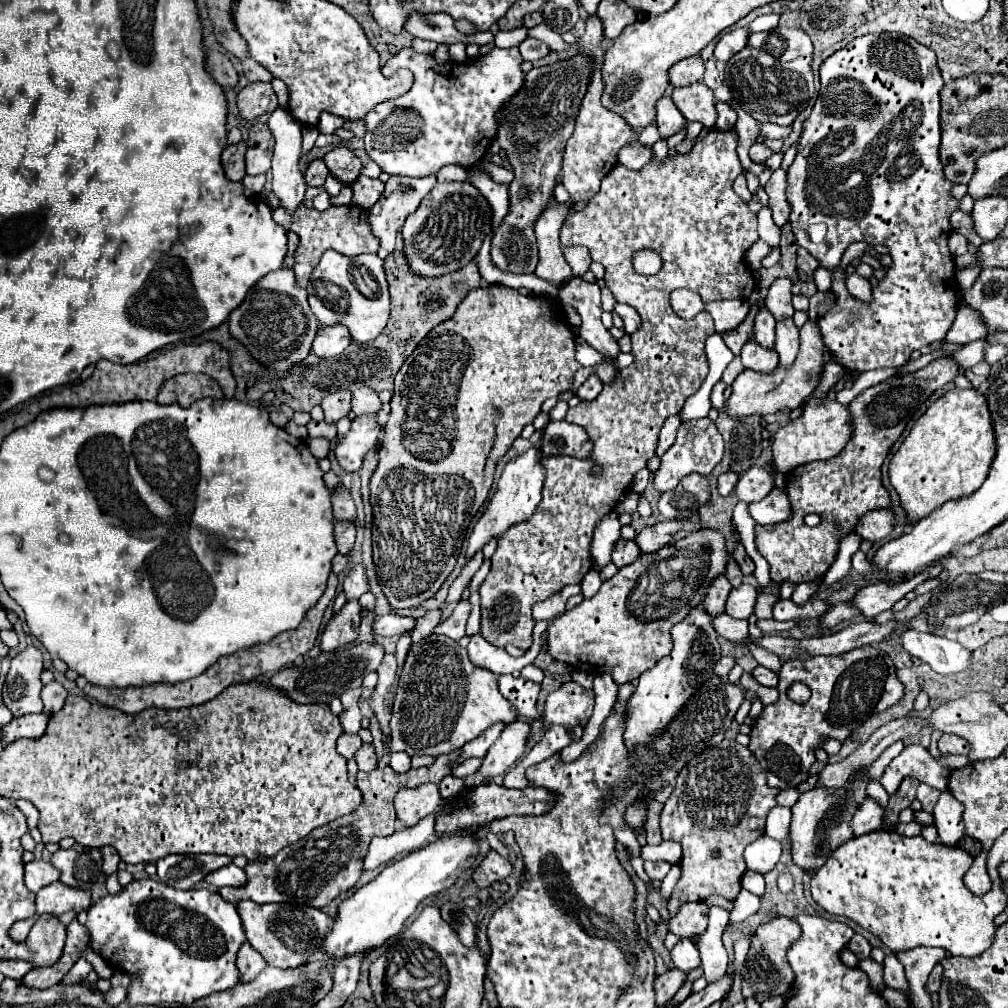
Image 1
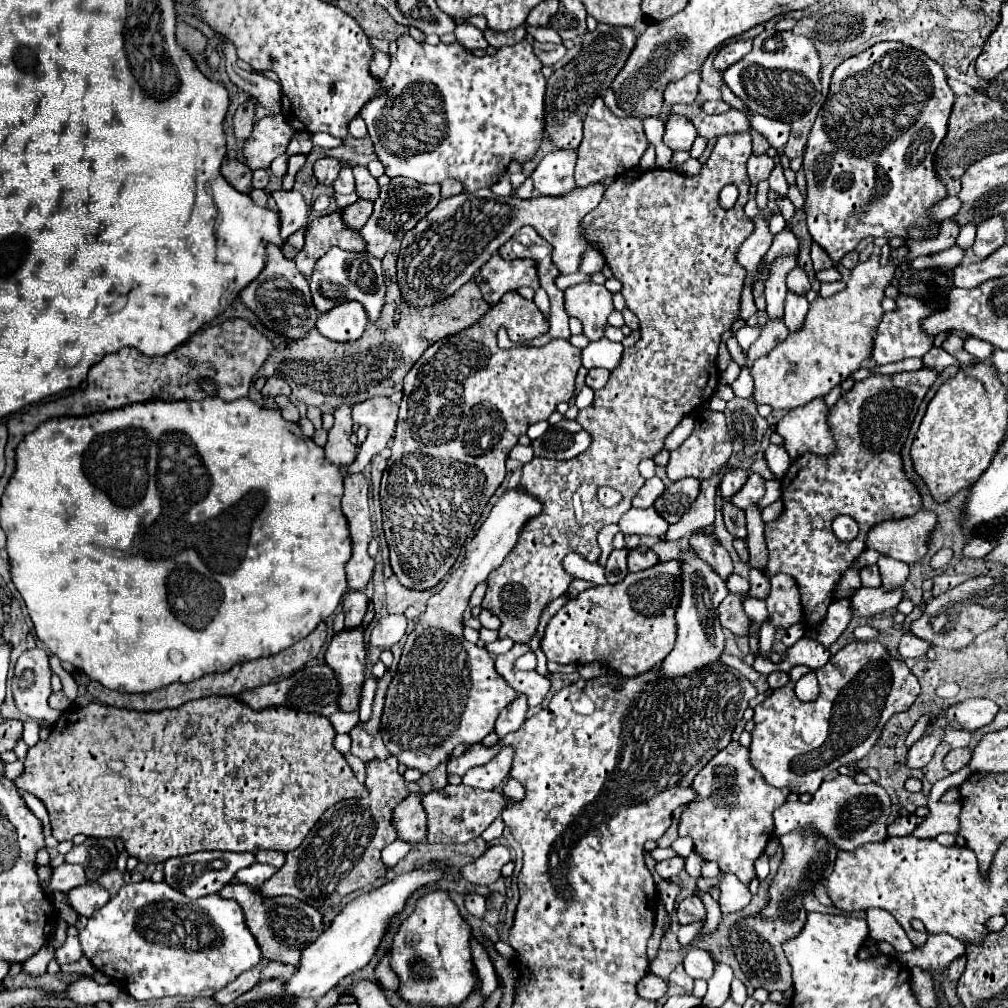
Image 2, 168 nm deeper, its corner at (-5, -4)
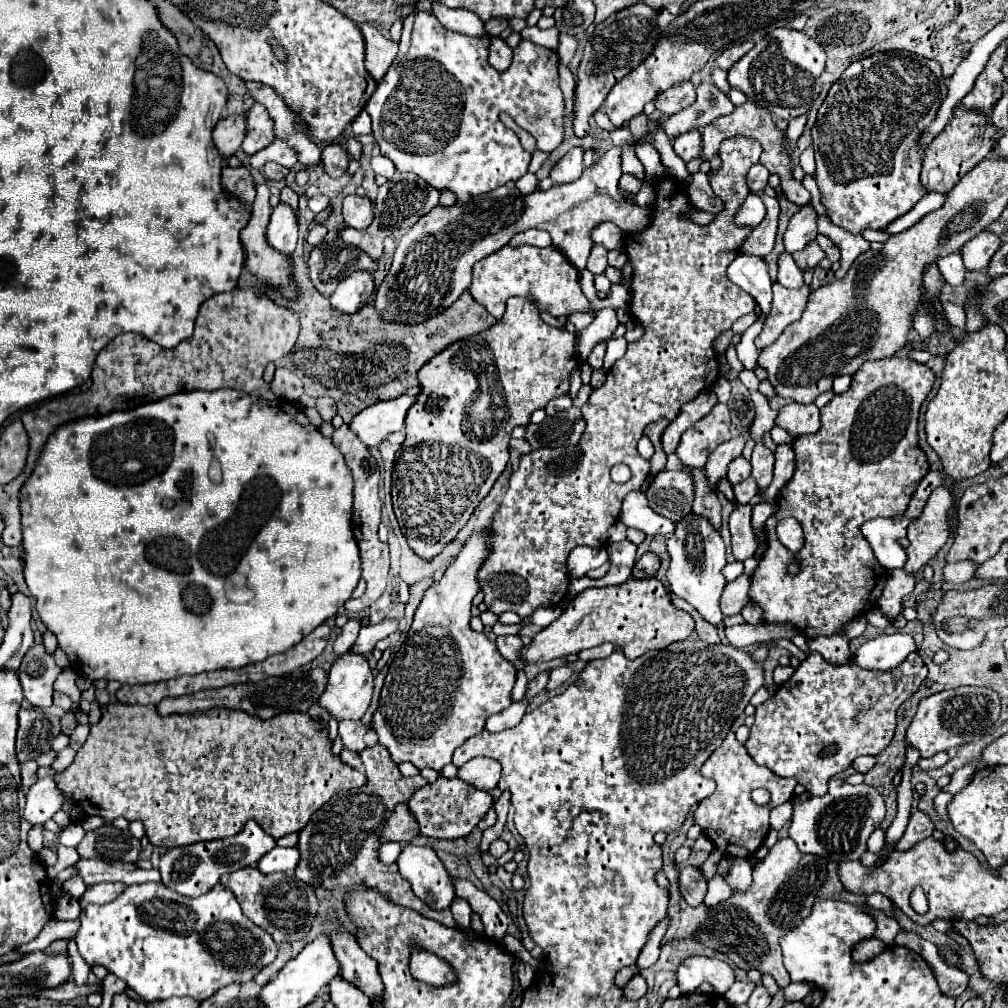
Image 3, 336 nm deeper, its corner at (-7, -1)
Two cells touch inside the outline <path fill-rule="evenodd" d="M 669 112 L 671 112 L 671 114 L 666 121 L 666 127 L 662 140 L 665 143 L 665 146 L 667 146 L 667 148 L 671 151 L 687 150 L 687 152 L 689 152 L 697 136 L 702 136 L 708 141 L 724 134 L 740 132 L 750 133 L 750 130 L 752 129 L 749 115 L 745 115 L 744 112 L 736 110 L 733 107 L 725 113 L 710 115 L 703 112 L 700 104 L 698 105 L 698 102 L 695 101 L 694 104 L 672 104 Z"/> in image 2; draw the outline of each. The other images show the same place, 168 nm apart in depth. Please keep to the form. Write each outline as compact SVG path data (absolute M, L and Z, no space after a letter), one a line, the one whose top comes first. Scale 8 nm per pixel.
M672 104L670 115L679 115L689 120L697 130L697 135L706 138L707 141L724 134L746 132L752 129L749 115L741 110L731 107L729 111L718 115L710 115L703 112L700 104Z
M670 115L666 121L662 140L671 151L689 152L697 136L697 130L689 120L679 115Z

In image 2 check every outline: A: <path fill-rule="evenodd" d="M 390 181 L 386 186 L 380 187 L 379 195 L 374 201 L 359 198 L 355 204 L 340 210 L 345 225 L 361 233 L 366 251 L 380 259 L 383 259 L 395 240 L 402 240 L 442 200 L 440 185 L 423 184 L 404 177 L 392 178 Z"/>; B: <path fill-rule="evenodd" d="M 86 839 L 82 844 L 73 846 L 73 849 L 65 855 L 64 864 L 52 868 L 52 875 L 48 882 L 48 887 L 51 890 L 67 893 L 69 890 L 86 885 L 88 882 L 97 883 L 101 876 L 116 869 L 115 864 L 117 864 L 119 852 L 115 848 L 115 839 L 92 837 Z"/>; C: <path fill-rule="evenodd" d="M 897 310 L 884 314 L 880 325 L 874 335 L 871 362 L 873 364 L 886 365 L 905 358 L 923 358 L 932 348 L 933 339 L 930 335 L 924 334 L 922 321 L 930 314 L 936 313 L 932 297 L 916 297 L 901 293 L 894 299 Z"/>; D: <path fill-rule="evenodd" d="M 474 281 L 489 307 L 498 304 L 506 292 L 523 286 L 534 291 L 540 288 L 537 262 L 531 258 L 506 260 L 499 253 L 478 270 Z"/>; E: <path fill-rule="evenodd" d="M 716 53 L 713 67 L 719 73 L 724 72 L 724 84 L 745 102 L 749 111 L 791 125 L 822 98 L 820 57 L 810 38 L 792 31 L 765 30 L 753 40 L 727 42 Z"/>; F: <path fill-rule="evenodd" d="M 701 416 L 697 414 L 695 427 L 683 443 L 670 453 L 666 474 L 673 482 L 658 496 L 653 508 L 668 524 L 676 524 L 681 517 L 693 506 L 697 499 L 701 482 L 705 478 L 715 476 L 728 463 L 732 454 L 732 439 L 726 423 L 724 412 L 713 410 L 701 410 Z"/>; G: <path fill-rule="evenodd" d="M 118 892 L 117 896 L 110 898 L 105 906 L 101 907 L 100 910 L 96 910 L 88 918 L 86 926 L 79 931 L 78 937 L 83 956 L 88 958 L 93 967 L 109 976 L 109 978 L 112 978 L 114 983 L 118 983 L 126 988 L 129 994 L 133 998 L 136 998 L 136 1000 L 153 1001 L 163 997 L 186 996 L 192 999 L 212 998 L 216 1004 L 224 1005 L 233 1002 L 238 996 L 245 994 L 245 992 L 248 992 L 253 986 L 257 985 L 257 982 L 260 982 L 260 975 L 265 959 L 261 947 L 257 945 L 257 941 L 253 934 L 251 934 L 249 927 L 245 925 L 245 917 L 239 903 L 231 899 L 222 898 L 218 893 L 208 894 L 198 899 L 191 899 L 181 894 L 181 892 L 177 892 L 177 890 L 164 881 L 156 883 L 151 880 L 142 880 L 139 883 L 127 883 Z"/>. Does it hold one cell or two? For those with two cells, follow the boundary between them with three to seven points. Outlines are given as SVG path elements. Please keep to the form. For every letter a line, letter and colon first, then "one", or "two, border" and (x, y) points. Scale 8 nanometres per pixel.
A: two, border (374, 201), (372, 211), (360, 230)
B: two, border (65, 863), (79, 864), (84, 869), (89, 881)
C: one
D: one
E: two, border (752, 40), (750, 50), (739, 61), (735, 61), (723, 71)
F: two, border (702, 480), (689, 476), (673, 482)
G: two, border (262, 963), (260, 962), (241, 972), (212, 997)

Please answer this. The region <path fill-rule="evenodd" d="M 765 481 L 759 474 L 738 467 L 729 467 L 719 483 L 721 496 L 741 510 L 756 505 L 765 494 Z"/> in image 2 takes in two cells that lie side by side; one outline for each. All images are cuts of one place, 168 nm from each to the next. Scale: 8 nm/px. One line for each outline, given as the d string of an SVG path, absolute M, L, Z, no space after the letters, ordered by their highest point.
M729 467L727 473L723 476L723 480L719 483L721 496L723 496L725 500L730 500L736 492L741 490L741 487L747 482L748 476L750 476L750 470Z
M750 473L741 490L730 498L731 503L743 511L748 509L748 506L756 505L765 494L765 481L759 474Z

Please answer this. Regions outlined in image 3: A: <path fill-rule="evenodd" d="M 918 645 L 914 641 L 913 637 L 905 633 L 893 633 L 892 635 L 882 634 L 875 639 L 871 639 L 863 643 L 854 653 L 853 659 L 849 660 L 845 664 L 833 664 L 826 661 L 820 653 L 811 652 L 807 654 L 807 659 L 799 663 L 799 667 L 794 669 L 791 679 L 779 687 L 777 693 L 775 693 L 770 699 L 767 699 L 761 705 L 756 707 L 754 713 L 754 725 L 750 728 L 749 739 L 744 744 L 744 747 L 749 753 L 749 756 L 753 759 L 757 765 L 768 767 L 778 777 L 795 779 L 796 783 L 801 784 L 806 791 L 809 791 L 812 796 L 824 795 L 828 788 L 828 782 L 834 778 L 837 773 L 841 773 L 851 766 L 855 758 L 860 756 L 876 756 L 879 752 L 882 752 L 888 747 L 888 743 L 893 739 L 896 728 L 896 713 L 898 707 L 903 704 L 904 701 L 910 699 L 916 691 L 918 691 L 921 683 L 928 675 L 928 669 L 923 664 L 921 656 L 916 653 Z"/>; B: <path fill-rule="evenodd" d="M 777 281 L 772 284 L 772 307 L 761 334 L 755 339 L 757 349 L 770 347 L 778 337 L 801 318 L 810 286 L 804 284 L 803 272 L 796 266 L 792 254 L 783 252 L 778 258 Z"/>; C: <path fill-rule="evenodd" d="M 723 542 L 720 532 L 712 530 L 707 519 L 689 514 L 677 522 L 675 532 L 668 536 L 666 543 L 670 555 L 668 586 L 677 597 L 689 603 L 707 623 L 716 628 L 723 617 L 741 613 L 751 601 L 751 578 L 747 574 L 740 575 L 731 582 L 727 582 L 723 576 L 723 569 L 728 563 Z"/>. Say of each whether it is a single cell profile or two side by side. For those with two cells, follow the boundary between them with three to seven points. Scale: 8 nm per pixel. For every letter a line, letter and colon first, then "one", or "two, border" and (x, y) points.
A: two, border (915, 652), (911, 652), (897, 666), (887, 670), (863, 668), (857, 665), (853, 659)
B: two, border (776, 282), (787, 289), (798, 289), (804, 284)
C: two, border (727, 582), (719, 600), (719, 608), (724, 616)

